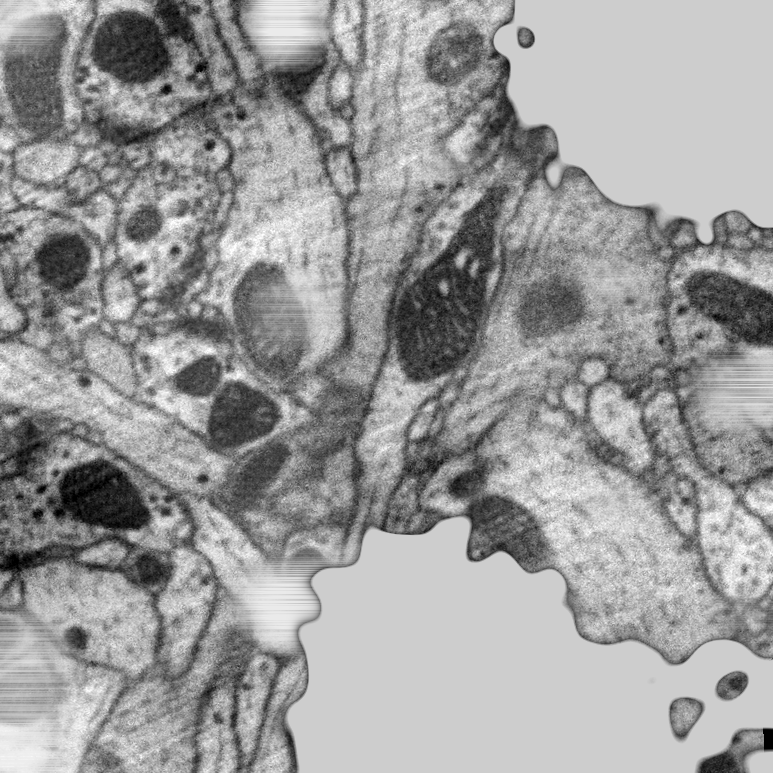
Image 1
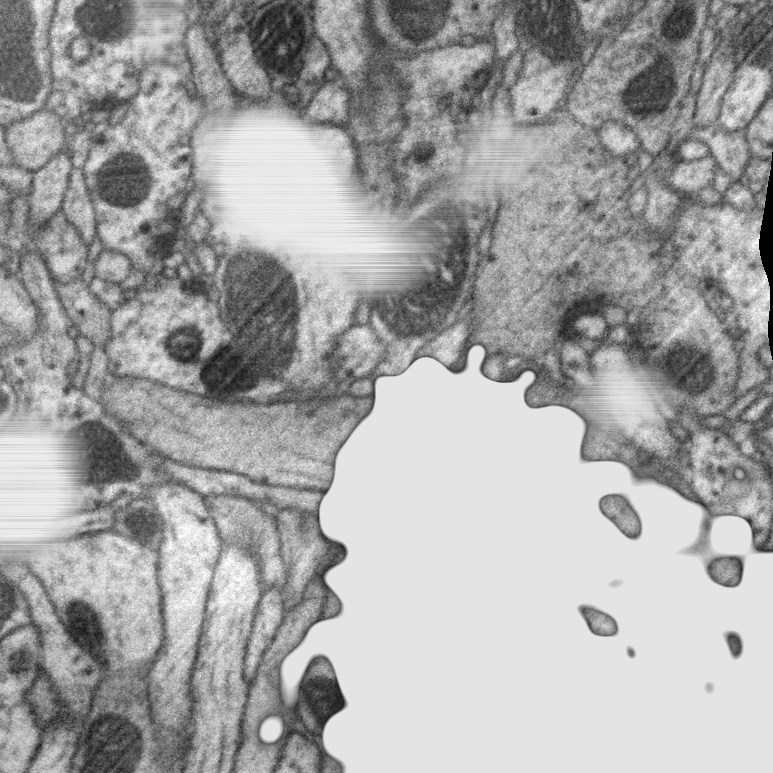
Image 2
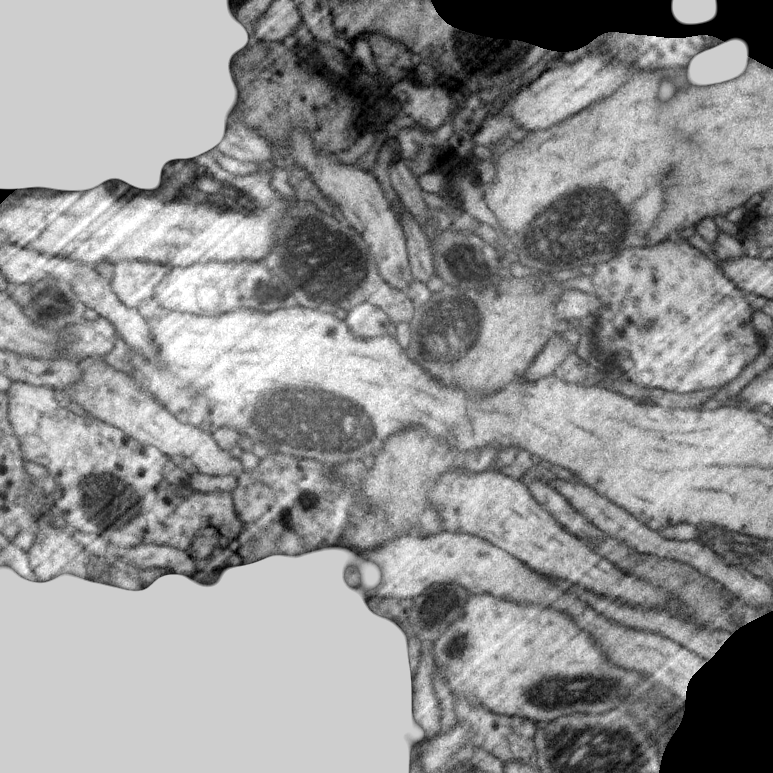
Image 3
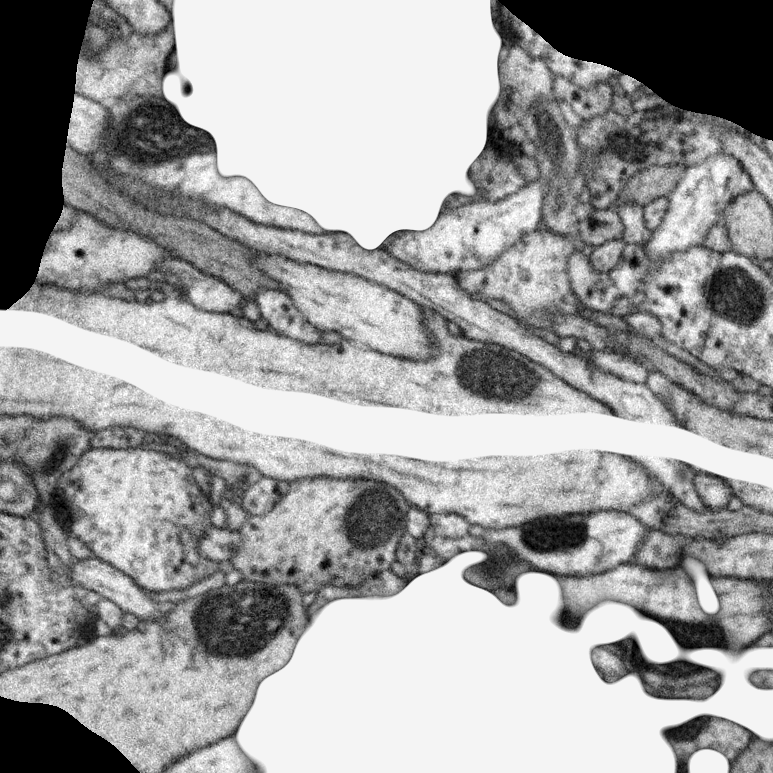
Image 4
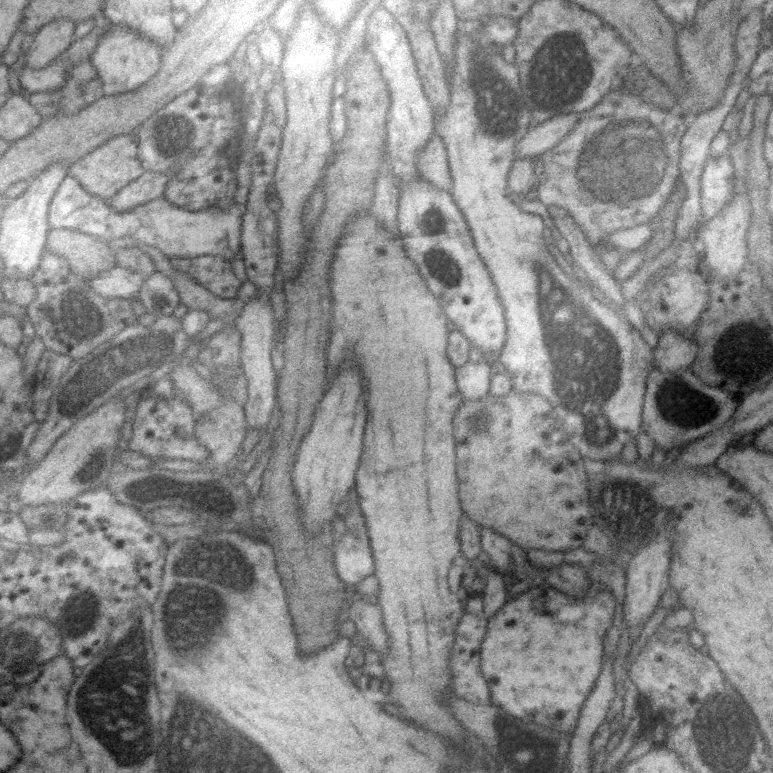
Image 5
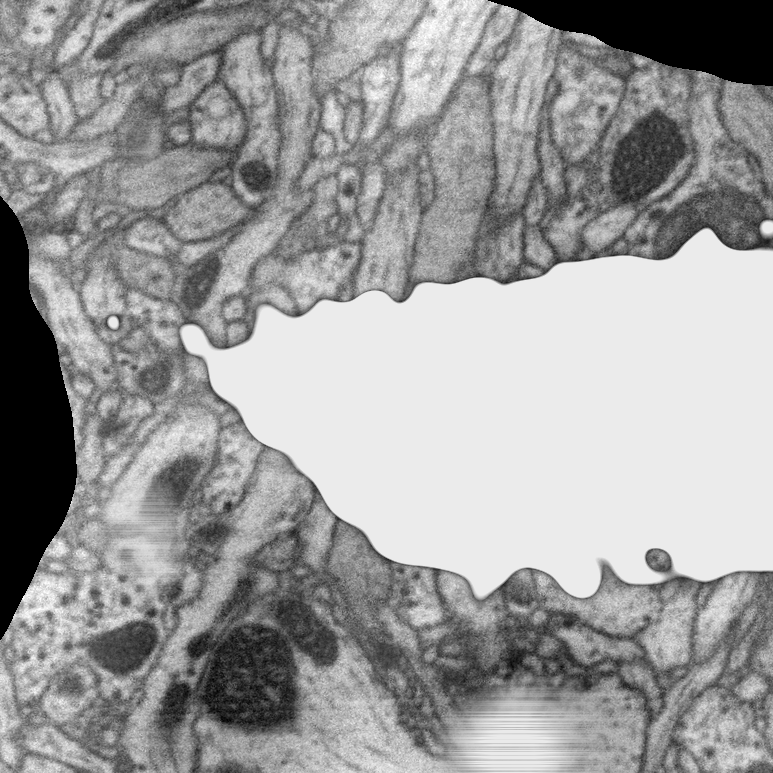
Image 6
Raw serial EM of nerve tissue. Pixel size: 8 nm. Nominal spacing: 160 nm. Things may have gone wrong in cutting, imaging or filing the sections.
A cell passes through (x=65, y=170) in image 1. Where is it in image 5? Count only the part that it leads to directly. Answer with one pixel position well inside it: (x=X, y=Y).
(x=106, y=173)

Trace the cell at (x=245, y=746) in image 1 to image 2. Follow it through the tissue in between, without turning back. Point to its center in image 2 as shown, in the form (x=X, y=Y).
(x=271, y=615)

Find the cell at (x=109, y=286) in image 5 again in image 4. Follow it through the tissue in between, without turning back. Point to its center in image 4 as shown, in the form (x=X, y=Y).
(x=633, y=233)

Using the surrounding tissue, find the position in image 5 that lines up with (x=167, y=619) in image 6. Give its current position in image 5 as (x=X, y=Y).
(x=111, y=580)

